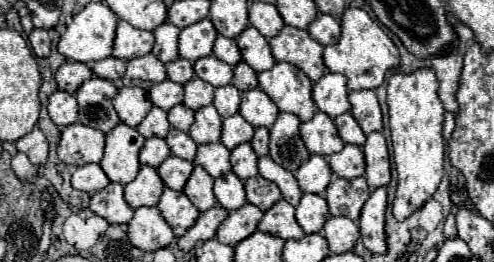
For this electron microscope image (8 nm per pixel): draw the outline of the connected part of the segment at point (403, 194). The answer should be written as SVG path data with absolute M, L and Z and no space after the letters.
M419 68L411 74L395 72L387 84L387 104L389 104L389 124L393 138L393 156L399 172L397 196L393 202L393 216L397 220L409 218L417 208L421 208L437 190L443 178L445 142L443 142L443 102L437 96L439 82L433 68Z

